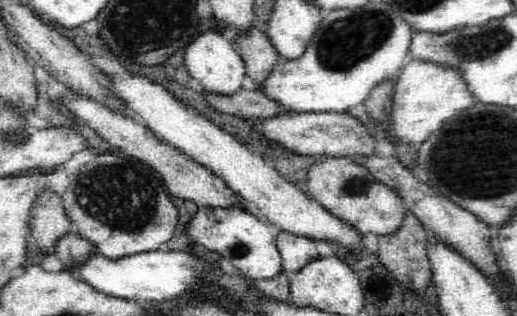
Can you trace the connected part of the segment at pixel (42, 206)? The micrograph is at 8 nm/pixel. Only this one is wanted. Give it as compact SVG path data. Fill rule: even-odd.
M47 190L41 192L32 202L28 225L38 249L45 256L46 253L54 253L56 241L64 233L76 231L73 221L64 209L62 194Z

